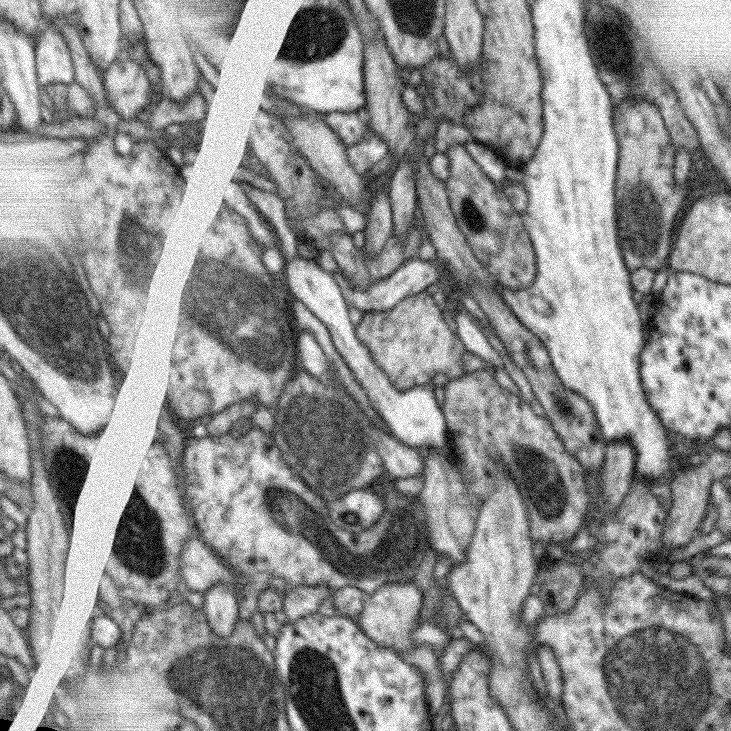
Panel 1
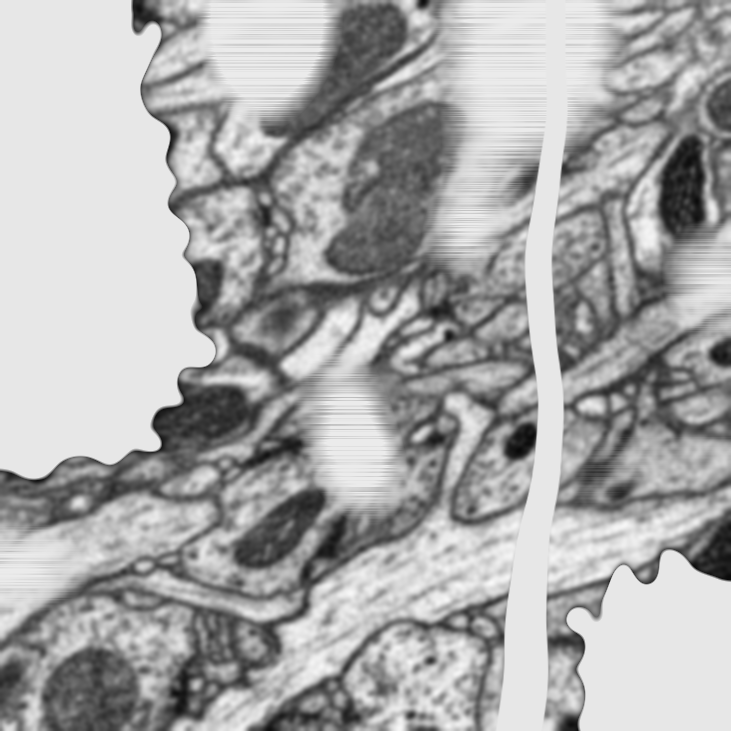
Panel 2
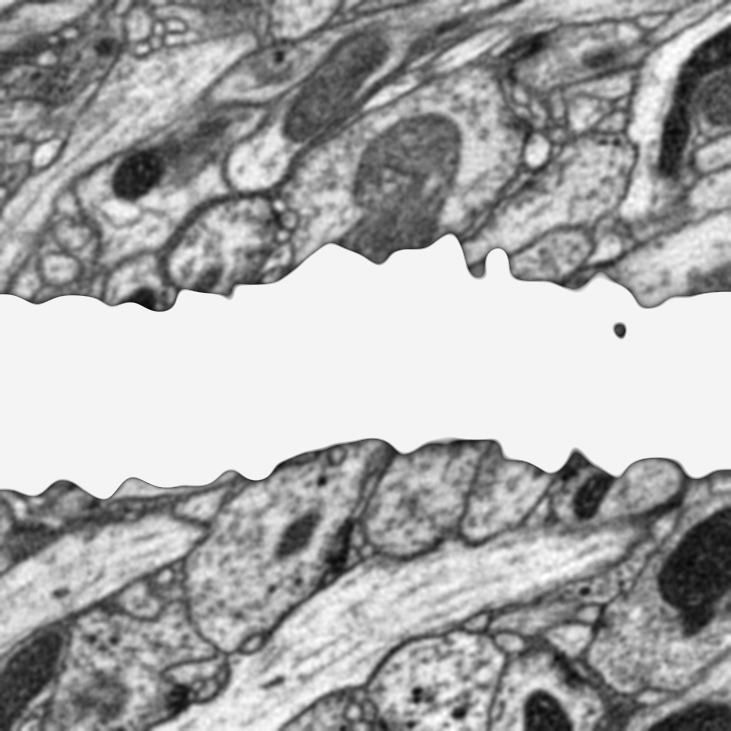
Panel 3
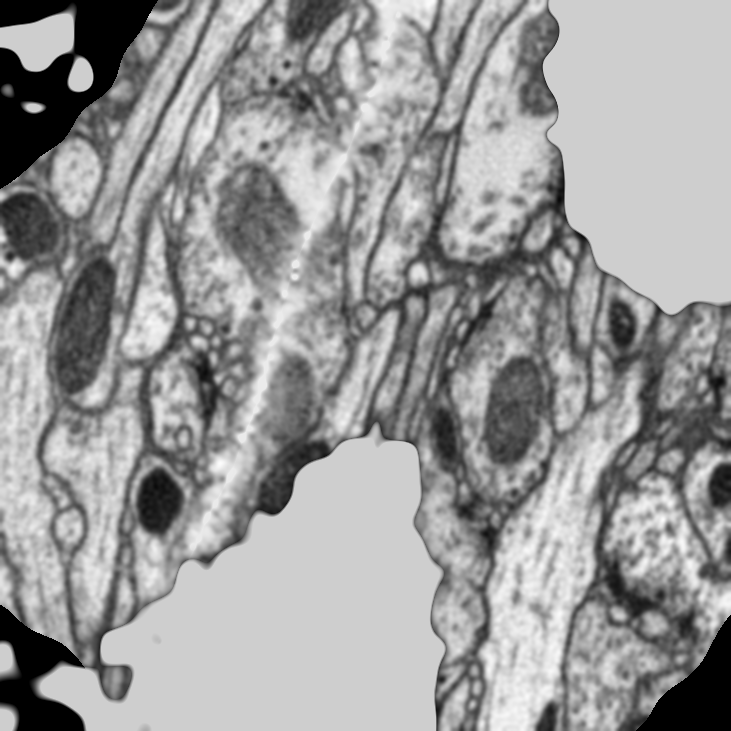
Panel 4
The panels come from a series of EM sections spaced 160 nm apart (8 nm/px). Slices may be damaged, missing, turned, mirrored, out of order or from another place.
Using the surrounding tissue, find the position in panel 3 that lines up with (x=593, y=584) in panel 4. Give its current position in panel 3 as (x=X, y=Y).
(x=366, y=685)

